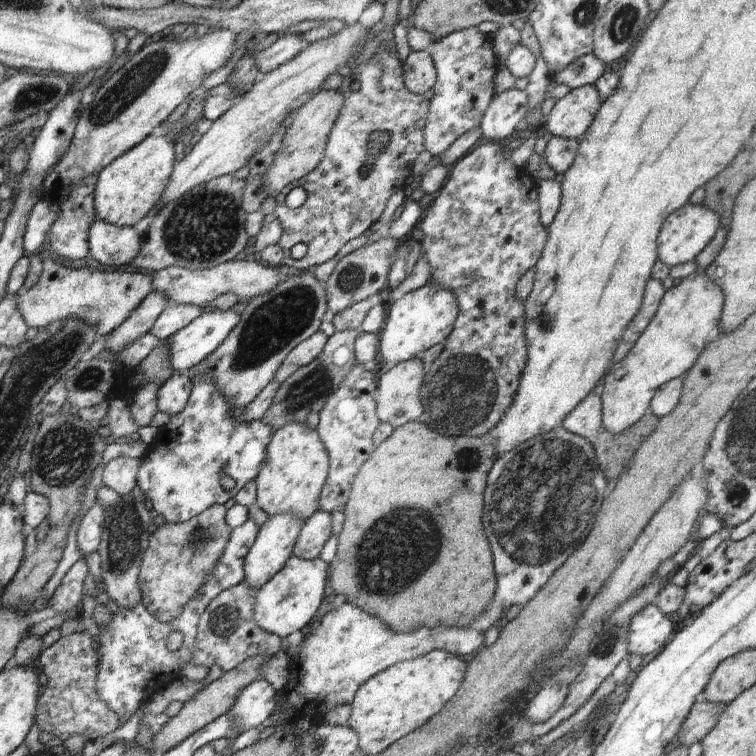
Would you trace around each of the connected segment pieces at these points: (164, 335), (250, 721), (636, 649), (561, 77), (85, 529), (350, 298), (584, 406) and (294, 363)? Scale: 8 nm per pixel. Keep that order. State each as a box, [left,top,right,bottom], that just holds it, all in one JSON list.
[[149,303,202,341],[227,678,276,735],[628,604,675,654],[552,53,606,89],[77,502,104,556],[324,235,401,321],[560,392,602,441],[274,330,328,384]]

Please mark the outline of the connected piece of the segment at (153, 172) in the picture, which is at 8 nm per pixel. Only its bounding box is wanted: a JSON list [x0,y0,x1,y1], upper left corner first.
[93,134,176,227]

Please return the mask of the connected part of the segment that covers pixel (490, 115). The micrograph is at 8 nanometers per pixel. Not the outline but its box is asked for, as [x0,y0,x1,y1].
[480,89,529,141]

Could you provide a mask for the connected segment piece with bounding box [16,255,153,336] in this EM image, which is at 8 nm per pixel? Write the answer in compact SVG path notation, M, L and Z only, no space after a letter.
M41 255L43 270L30 290L18 292L16 308L30 328L42 328L54 320L80 318L94 326L98 336L108 335L138 308L153 290L152 277L140 272L105 272L92 267L72 269Z

